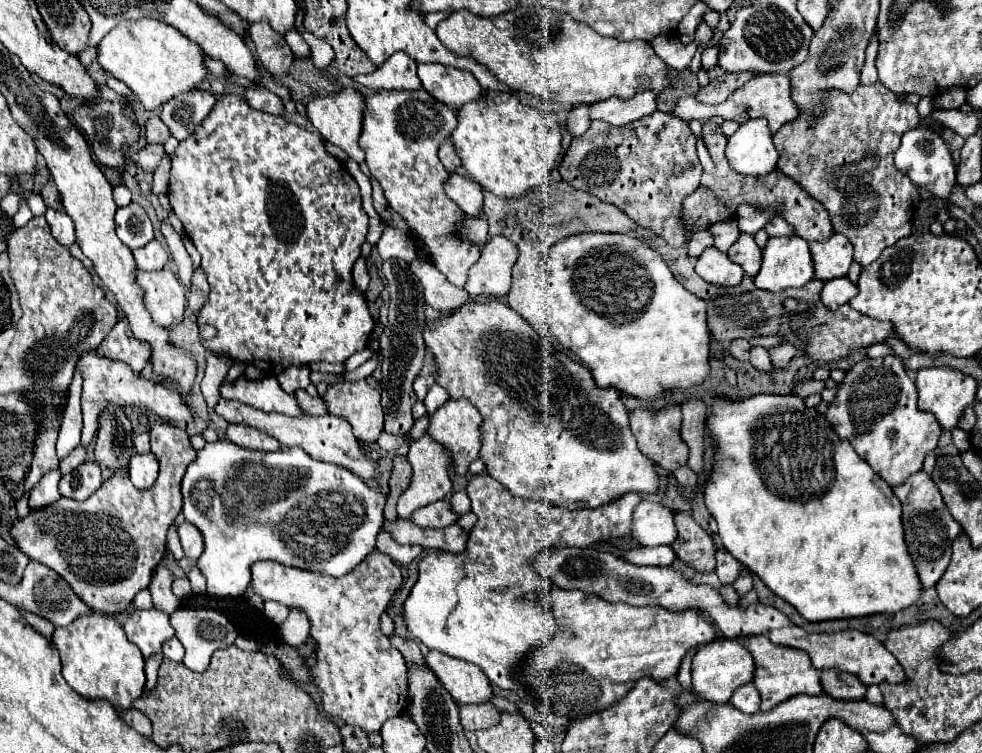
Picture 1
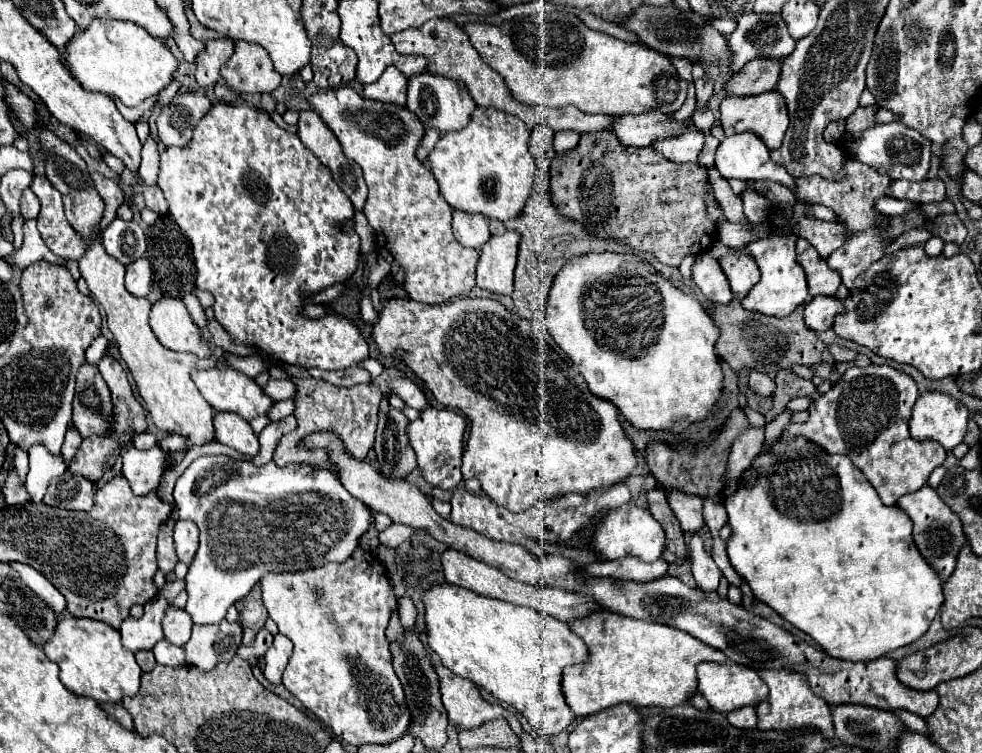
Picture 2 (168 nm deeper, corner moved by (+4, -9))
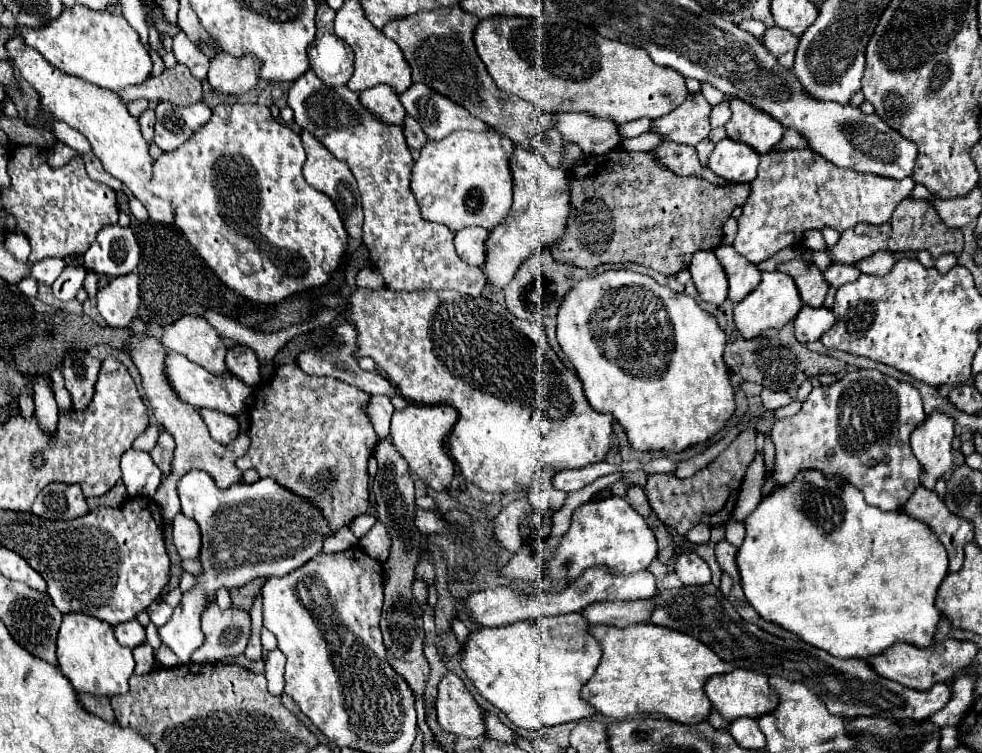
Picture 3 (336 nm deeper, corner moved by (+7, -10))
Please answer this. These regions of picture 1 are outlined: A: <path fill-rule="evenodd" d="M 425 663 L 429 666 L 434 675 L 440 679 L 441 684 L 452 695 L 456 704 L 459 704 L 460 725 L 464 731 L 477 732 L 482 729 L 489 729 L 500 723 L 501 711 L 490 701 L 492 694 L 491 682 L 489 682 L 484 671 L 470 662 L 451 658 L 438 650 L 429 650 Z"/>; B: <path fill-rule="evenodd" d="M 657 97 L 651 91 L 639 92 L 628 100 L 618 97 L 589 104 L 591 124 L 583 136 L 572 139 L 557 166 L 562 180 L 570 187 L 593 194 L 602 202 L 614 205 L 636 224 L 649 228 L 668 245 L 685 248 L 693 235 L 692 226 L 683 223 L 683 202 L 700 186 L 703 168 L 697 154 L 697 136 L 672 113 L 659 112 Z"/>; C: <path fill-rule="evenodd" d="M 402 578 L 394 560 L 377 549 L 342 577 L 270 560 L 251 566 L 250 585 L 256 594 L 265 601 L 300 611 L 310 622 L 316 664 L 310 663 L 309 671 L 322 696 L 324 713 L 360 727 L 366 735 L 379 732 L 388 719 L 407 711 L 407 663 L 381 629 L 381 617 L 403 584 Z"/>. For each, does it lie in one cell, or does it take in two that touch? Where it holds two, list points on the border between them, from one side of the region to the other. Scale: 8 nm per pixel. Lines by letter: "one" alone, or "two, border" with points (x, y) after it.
A: two, border (489, 701), (474, 703), (459, 705)
B: two, border (655, 110), (625, 125), (612, 125), (602, 119), (593, 119), (591, 121)
C: one

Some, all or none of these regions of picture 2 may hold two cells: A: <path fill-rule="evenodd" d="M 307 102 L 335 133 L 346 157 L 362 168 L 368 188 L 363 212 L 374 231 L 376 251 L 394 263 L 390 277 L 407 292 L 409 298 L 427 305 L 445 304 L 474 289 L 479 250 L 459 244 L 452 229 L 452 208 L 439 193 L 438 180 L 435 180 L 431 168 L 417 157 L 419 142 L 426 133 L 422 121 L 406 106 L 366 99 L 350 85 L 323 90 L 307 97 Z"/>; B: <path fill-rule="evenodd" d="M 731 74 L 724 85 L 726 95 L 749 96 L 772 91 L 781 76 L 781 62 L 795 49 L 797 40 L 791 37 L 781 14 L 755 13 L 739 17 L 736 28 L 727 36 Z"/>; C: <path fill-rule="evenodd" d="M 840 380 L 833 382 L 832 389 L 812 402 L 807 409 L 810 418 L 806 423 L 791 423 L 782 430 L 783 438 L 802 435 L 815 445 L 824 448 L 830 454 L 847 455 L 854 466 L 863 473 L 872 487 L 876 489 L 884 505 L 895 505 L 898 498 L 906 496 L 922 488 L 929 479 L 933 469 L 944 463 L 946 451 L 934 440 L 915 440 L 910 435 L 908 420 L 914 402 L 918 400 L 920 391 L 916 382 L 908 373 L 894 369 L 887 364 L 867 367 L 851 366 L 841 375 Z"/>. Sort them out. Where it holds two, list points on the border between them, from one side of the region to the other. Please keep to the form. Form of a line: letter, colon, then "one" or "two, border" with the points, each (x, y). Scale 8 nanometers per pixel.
A: one
B: two, border (780, 62), (776, 58), (756, 56), (731, 74)
C: one

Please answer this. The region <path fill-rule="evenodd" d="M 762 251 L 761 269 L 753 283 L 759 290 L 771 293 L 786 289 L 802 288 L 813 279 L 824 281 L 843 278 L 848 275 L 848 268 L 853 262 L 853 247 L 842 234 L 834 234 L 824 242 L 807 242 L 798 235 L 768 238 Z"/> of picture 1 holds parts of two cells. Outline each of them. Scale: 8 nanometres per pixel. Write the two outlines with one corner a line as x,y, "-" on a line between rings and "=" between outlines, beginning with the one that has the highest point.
834,234
824,242
809,243
814,279
824,281
843,278
848,275
848,268
853,262
853,247
842,234
=
798,235
768,238
762,251
761,269
754,277
753,283
759,290
771,293
783,292
786,289
802,288
814,279
814,263
809,242

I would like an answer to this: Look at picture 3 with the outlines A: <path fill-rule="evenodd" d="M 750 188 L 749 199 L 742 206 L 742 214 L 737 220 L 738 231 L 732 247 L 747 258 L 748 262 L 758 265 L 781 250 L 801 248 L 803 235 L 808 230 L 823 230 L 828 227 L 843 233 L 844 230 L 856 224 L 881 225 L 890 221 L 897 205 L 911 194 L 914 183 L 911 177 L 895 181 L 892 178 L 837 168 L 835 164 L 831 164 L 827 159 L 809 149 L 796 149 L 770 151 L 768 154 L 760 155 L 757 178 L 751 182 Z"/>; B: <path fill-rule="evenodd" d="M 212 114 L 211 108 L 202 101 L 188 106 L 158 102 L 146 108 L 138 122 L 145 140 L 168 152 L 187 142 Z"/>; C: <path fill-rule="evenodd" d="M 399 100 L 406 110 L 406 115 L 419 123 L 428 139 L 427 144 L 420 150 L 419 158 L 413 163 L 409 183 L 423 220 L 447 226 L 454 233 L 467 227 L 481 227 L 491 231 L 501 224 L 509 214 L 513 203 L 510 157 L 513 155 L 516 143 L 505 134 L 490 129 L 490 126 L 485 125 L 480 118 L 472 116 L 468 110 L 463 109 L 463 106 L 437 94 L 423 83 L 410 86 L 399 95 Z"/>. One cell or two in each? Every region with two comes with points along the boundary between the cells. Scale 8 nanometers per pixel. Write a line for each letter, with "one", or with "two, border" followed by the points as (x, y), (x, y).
A: one
B: two, border (153, 106), (155, 112), (153, 142)
C: two, border (490, 129), (483, 131), (459, 129), (440, 139), (428, 141)

